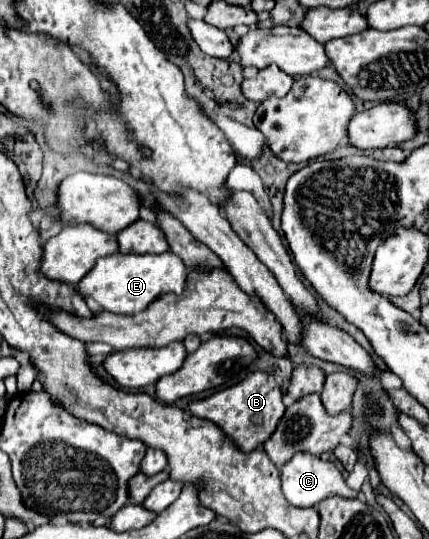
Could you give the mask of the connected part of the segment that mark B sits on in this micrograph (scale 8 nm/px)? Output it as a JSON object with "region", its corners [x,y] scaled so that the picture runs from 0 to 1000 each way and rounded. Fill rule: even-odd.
{"region":[[[580,690],[580,698],[571,698],[557,712],[520,720],[520,724],[492,731],[487,738],[469,738],[469,742],[445,746],[441,764],[464,776],[492,779],[534,813],[543,813],[548,824],[566,839],[585,839],[641,801],[650,776],[664,768],[664,750],[655,738],[660,738],[660,727],[655,727],[650,712],[641,709],[636,694]]]}

